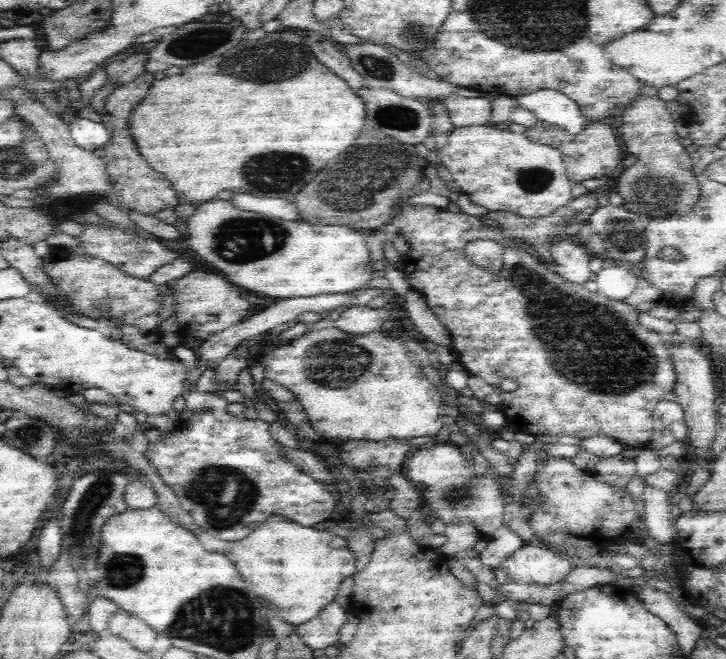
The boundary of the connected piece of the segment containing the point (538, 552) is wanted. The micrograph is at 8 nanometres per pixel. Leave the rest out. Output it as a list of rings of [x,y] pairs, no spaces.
[[[536,544],[518,548],[500,566],[514,583],[550,586],[554,581],[561,581],[574,568],[555,551]]]

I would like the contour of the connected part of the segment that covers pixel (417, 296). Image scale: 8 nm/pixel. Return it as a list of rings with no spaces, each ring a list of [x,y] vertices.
[[[409,290],[405,294],[405,304],[410,322],[422,336],[432,340],[434,344],[440,344],[440,346],[450,344],[448,330],[434,316],[434,312],[426,305],[425,298],[419,292]]]

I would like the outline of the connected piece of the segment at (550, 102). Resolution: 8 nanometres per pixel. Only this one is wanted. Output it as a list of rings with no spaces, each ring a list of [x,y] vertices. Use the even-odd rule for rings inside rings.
[[[542,89],[514,99],[538,121],[563,128],[572,135],[578,134],[590,122],[580,111],[580,106],[559,90]]]

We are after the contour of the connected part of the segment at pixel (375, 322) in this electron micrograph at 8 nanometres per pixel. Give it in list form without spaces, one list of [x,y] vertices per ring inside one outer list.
[[[353,306],[344,310],[340,318],[334,322],[334,327],[347,334],[376,333],[385,330],[383,326],[388,317],[389,313],[384,308]]]

